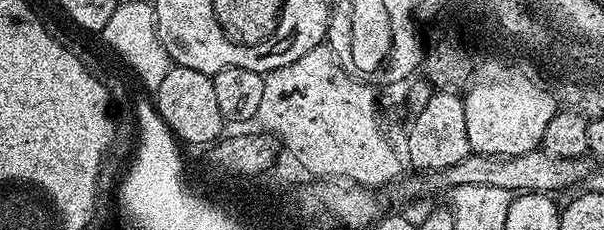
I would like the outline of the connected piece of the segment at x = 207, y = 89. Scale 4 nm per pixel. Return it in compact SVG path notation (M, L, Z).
M172 65L160 87L153 91L153 102L165 125L184 144L211 145L224 134L225 120L217 105L217 96L213 94L213 78L205 73L197 73L197 69Z

